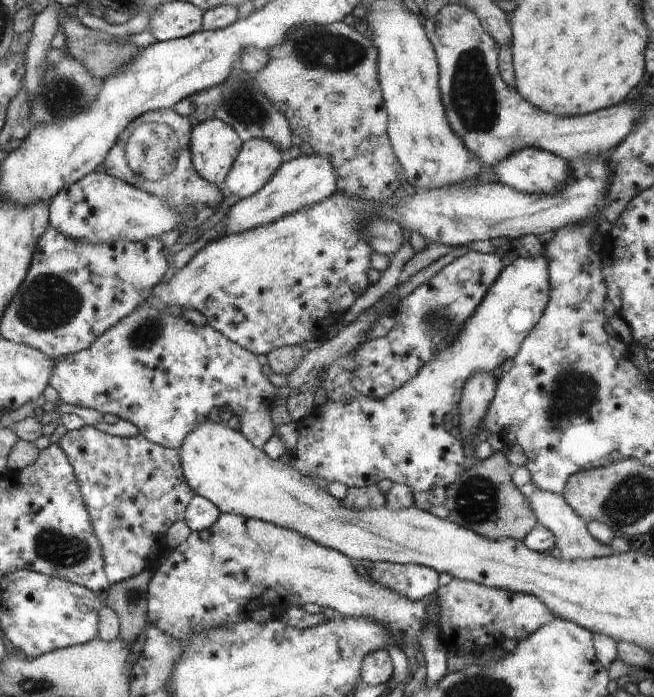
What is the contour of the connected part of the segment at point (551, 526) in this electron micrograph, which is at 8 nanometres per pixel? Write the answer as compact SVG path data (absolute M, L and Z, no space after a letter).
M534 487L530 489L528 500L531 501L532 512L539 517L540 524L544 528L548 528L552 536L554 536L555 546L560 549L561 557L564 560L588 560L590 558L610 556L613 553L611 546L600 544L600 541L591 535L583 517L568 504L563 495Z

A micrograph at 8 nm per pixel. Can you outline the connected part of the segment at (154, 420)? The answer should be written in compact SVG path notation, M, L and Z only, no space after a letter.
M144 301L134 312L131 312L126 318L119 320L106 334L99 336L90 347L86 350L76 352L75 355L60 356L56 361L55 374L51 378L51 386L58 392L59 402L65 402L66 404L72 404L72 406L83 406L86 408L94 408L96 412L100 414L112 414L112 416L118 416L122 420L128 420L132 422L139 433L142 436L147 437L149 441L153 443L164 445L166 448L179 449L183 446L184 439L195 430L201 423L208 418L208 414L214 410L214 408L220 408L222 410L228 410L232 414L236 414L241 421L241 432L256 448L262 449L270 438L275 434L275 424L273 423L271 412L274 407L274 401L276 399L277 388L270 383L270 380L262 374L262 368L260 364L256 362L256 356L253 352L248 352L248 349L242 348L242 346L235 343L235 341L228 340L223 333L218 332L210 325L196 326L192 324L192 321L186 320L184 317L172 316L166 309L160 310L152 304L148 304L148 301Z

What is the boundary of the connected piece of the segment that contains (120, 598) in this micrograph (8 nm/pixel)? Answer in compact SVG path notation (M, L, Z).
M142 570L140 574L111 584L107 605L118 614L119 638L133 644L144 626L149 623L147 613L147 586L154 571Z

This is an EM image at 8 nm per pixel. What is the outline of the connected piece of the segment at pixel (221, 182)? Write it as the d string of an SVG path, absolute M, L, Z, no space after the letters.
M216 118L199 122L196 125L196 132L191 132L191 160L196 160L196 172L200 172L199 175L204 176L204 180L211 181L225 192L227 175L230 174L231 168L243 148L240 137L231 126Z

